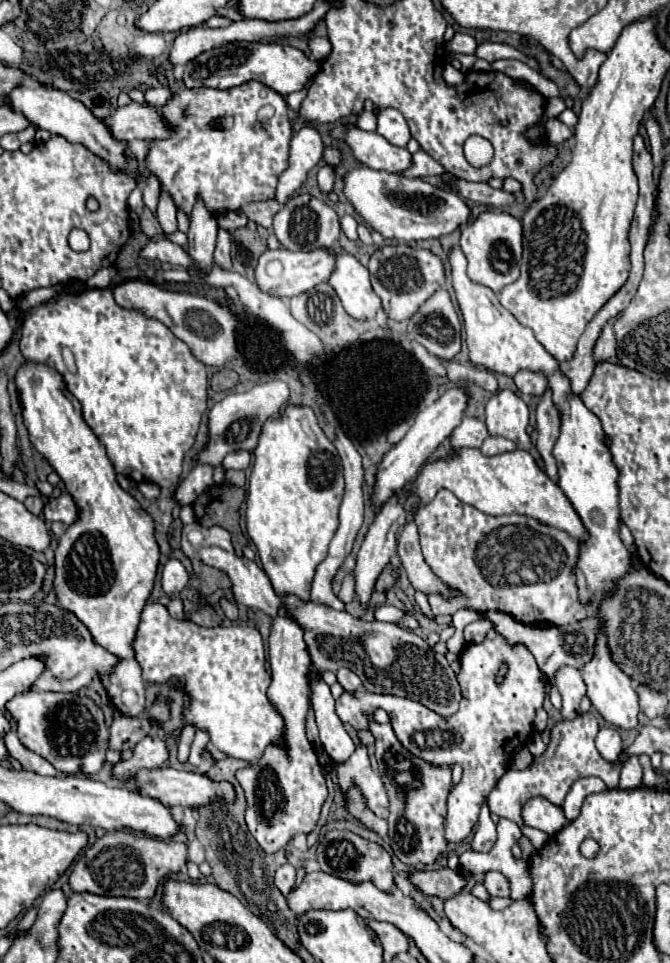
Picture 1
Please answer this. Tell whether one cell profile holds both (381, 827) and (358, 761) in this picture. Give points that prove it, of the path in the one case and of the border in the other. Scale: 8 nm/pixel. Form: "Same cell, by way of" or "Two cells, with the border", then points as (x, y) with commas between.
Two cells, with the border (345, 799), (349, 788), (357, 786), (363, 795), (367, 808), (372, 810), (379, 818), (388, 819)

